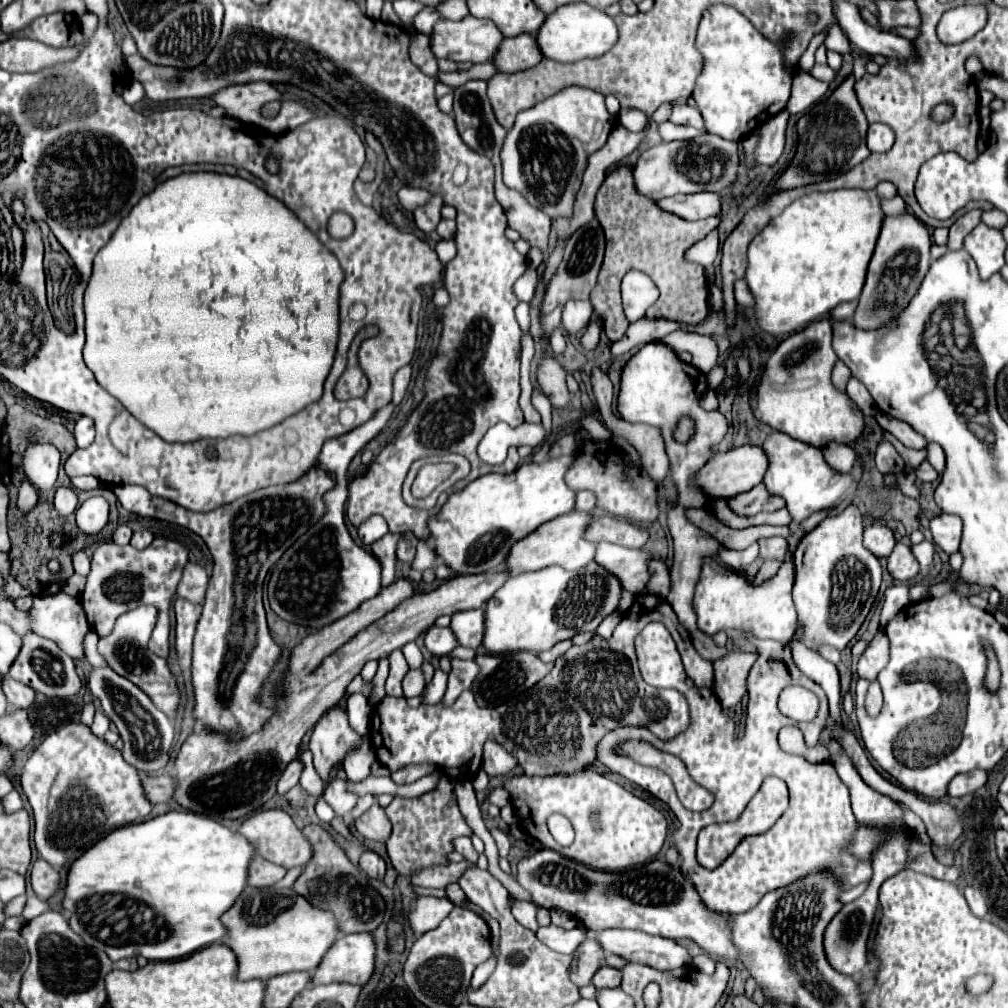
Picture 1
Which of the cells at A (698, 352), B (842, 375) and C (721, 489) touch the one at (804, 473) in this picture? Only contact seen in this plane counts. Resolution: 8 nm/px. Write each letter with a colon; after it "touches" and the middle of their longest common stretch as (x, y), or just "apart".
A: apart
B: apart
C: touches (767, 463)

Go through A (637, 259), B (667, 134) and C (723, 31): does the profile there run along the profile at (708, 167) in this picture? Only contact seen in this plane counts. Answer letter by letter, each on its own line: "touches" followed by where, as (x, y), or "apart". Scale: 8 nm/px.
A: touches (636, 188)
B: touches (683, 140)
C: touches (721, 137)

